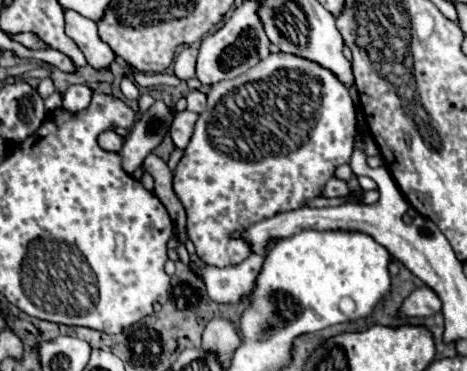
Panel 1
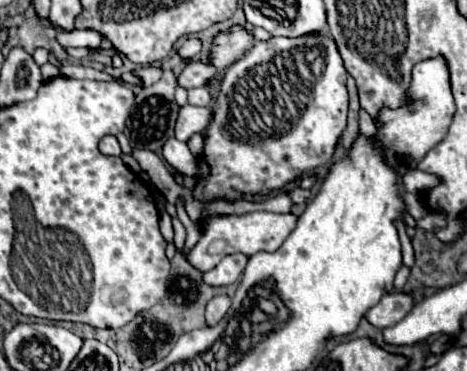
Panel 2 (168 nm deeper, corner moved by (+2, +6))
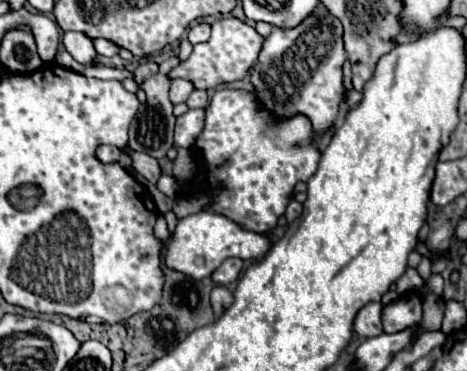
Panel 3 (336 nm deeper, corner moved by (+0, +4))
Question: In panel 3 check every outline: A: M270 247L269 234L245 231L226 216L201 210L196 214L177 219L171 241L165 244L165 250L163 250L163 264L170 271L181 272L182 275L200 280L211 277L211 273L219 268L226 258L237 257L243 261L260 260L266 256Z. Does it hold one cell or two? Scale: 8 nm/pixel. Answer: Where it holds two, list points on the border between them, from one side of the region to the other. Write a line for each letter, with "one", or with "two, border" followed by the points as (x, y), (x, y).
A: one

